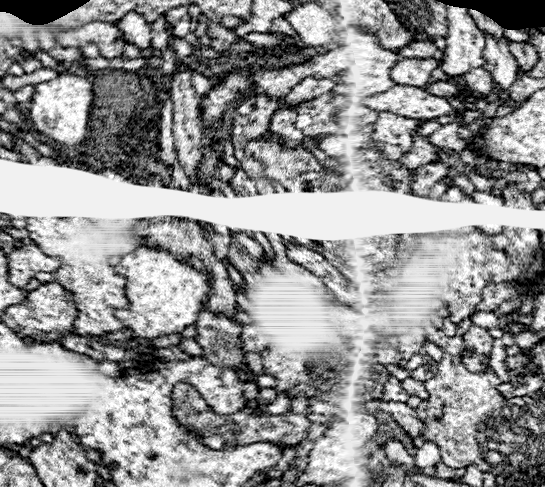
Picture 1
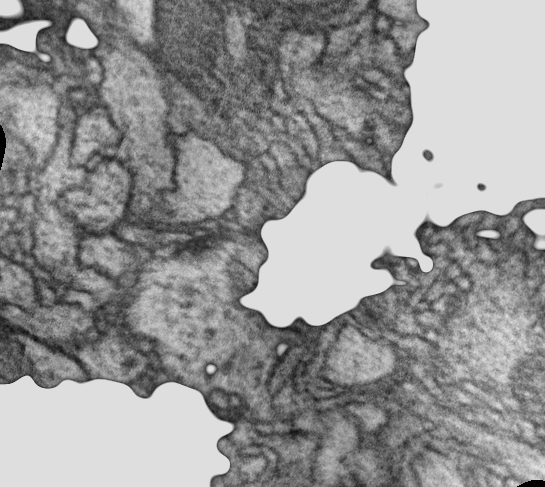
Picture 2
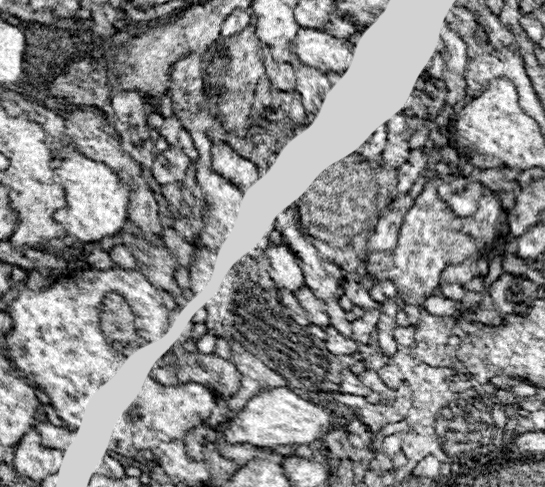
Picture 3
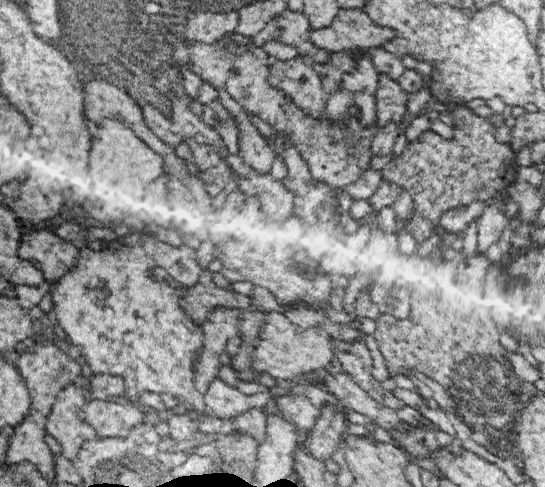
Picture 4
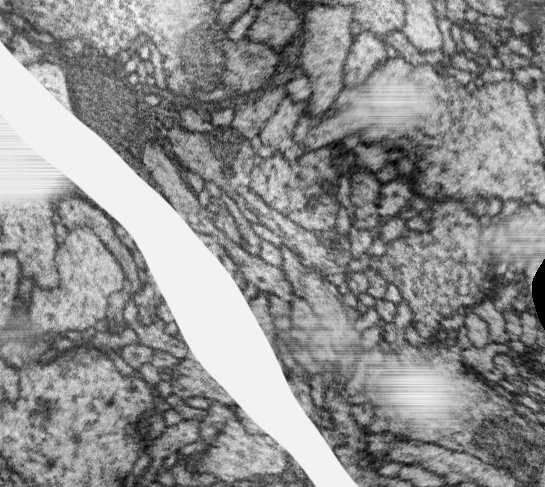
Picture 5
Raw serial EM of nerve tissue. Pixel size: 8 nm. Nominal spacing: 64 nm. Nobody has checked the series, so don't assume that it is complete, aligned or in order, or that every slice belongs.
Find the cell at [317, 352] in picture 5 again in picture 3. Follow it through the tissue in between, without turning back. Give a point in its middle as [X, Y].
[339, 346]

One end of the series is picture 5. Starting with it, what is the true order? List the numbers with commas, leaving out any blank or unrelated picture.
5, 4, 2, 1, 3

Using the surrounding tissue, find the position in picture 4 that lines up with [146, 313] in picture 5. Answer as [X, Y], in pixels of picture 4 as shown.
[192, 195]

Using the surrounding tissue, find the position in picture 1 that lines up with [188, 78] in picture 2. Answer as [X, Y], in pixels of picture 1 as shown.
[130, 171]

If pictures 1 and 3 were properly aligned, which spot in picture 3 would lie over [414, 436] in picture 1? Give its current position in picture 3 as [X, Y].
[374, 430]

